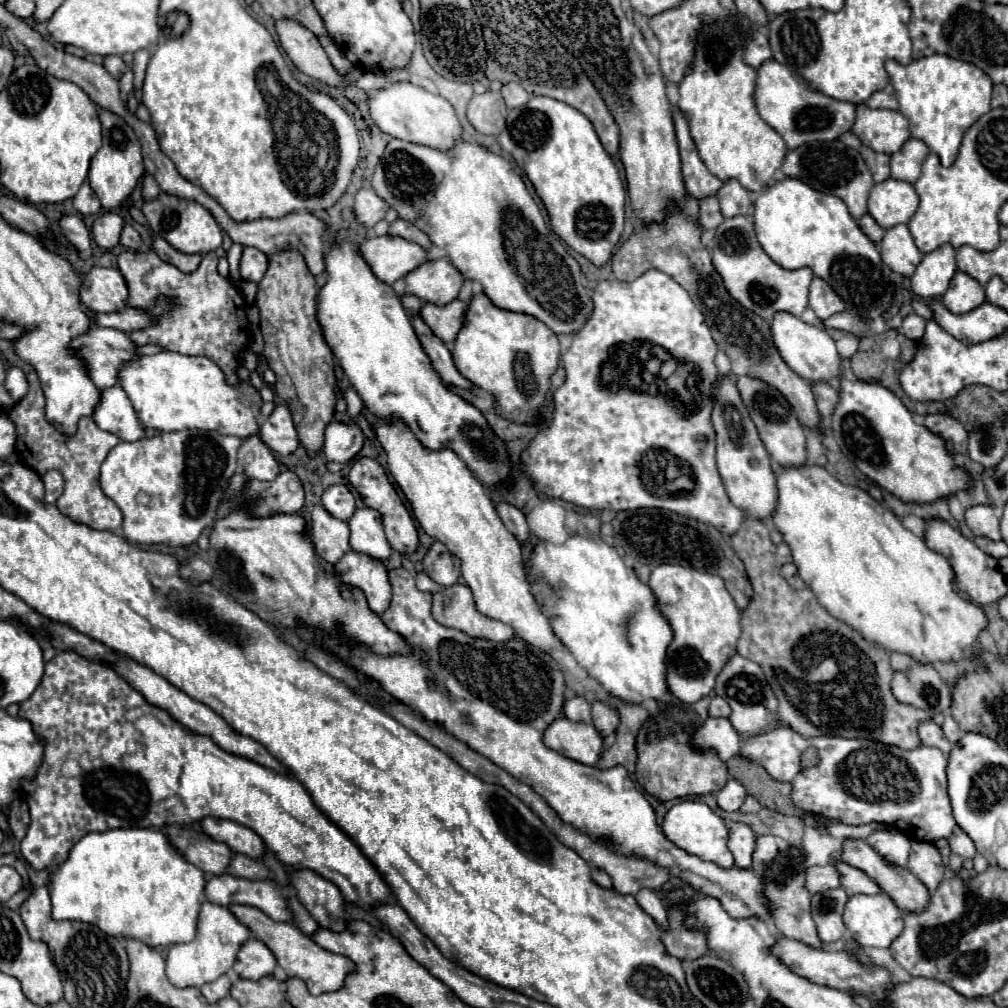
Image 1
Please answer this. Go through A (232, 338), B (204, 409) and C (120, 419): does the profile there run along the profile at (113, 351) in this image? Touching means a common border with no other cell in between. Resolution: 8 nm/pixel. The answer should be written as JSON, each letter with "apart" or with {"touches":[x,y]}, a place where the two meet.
{"A":{"touches":[131,340]},"B":{"touches":[121,364]},"C":{"touches":[109,386]}}

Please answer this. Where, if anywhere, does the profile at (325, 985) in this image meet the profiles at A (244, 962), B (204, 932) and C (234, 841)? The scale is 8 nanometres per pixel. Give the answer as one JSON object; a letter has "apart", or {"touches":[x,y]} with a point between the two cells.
{"A":{"touches":[267,947]},"B":{"touches":[241,921]},"C":"apart"}

